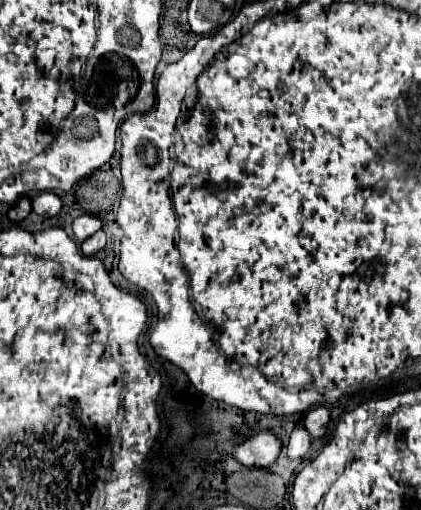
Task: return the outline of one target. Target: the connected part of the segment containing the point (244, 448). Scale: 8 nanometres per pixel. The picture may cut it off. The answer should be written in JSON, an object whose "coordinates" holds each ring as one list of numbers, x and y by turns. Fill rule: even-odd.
{"coordinates":[[258,433,246,439,234,457,248,467,270,467,282,451,282,439,274,433]]}

